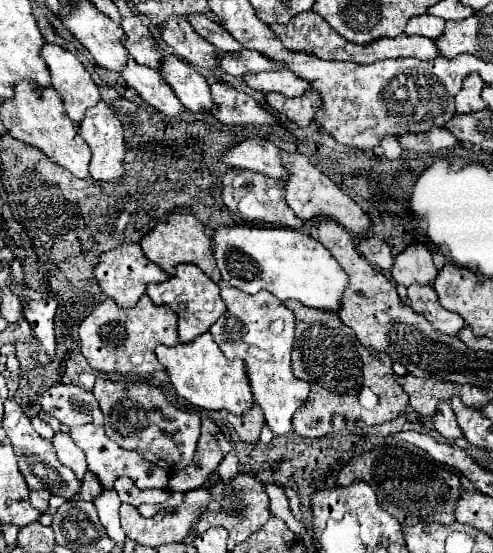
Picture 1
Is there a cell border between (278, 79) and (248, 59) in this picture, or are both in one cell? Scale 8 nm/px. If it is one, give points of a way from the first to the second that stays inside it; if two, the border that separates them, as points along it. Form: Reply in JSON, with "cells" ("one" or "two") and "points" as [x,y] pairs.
{"cells":"two","points":[[242,77],[245,76],[246,73],[282,70],[283,68],[285,68]]}

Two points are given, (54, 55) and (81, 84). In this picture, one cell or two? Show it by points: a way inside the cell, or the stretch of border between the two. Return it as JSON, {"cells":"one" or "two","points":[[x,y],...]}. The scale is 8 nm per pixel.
{"cells":"one","points":[[83,83]]}

